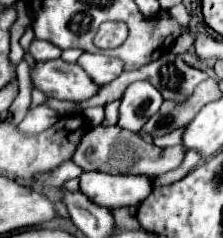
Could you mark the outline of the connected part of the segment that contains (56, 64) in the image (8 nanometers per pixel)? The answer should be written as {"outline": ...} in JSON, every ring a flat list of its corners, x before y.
{"outline":[[60,58,48,62,34,62,30,68,32,86,48,98,82,102,98,92,98,86,88,78,78,64,68,64]]}

